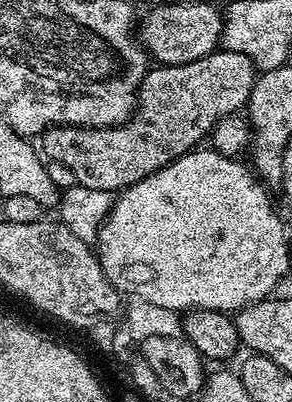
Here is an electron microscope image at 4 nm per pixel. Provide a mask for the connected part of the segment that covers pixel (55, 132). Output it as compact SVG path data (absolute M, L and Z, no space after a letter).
M223 49L182 65L153 66L140 83L136 110L126 122L117 127L49 127L39 136L39 150L45 160L66 165L66 169L74 173L77 184L86 189L111 193L125 191L130 185L142 181L142 177L150 177L150 173L162 169L167 163L174 162L197 145L203 144L200 142L203 139L205 142L216 123L222 121L222 117L243 112L256 84L257 74L256 65L250 57Z

